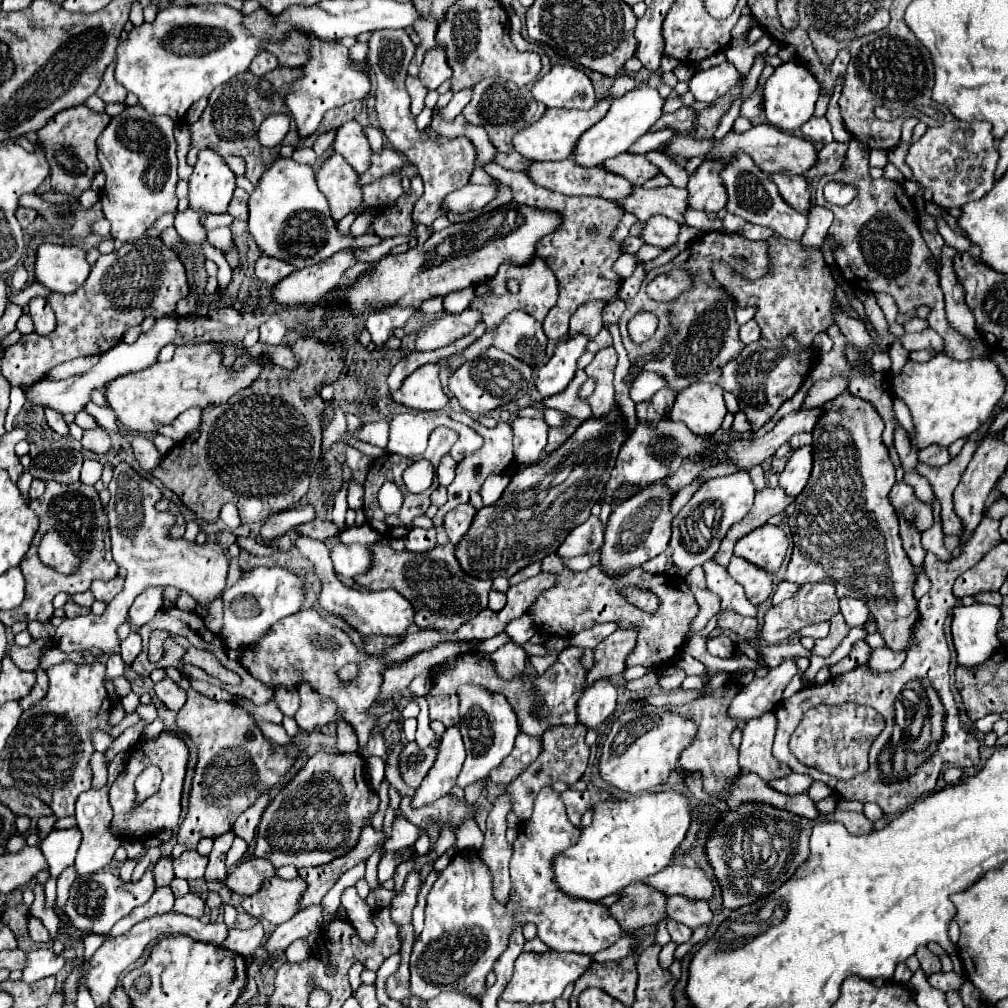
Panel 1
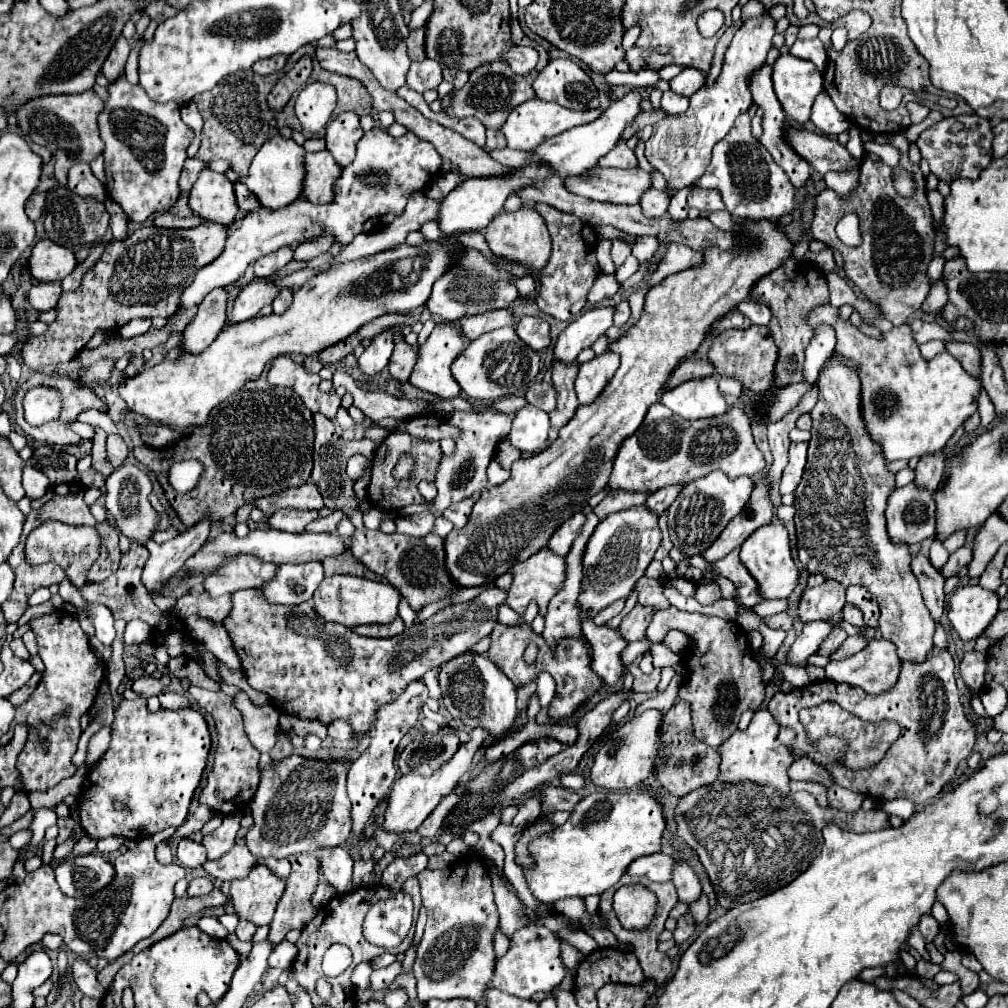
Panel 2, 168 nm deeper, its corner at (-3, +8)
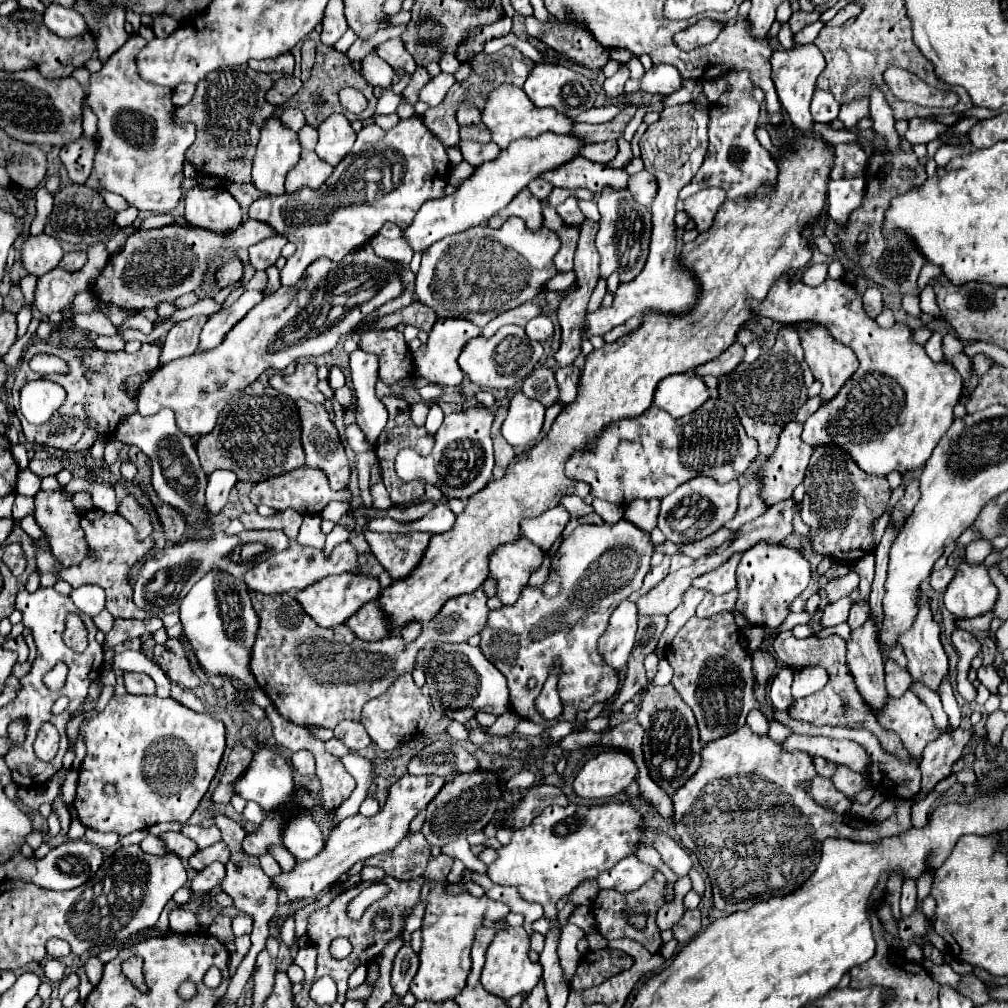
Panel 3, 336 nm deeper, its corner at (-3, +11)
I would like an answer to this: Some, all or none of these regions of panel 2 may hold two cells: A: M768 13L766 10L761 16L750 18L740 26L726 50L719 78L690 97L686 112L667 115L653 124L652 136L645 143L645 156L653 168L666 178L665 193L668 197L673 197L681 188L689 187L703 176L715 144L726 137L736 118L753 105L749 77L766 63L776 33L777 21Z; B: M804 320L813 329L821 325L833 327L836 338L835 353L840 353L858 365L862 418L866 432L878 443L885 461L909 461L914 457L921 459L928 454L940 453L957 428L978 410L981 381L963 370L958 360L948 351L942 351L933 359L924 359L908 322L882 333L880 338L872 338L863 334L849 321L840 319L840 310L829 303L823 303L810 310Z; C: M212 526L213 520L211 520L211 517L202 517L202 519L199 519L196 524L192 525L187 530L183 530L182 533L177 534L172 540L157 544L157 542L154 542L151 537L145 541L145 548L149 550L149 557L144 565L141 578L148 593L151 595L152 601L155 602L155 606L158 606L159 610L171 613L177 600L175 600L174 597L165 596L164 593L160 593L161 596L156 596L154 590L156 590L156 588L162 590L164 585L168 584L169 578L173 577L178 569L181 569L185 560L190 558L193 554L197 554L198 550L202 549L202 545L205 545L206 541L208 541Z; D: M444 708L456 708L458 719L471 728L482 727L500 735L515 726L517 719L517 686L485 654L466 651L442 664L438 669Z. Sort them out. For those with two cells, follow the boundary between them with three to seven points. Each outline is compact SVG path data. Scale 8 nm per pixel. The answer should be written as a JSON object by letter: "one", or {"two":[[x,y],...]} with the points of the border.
{"A":"one","B":"one","C":"one","D":"one"}

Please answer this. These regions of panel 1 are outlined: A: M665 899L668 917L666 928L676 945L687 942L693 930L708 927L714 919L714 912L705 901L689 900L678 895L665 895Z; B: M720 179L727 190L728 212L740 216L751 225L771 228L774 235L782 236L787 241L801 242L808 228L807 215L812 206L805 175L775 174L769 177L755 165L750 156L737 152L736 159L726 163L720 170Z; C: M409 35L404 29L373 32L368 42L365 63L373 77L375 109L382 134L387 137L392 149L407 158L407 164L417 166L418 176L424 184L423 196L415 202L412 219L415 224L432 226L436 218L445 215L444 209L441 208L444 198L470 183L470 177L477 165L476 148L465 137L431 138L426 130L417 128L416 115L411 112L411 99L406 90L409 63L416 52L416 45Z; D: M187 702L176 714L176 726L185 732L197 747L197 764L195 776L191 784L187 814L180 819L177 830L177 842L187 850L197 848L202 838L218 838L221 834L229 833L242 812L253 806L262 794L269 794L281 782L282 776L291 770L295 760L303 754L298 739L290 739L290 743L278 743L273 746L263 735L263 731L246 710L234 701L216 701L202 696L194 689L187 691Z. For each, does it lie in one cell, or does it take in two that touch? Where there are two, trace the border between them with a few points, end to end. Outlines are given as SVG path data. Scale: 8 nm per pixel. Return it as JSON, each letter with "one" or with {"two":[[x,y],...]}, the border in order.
{"A":{"two":[[668,918],[681,921],[692,930]]},"B":{"two":[[772,177],[771,180],[776,185],[779,196],[788,205],[806,216]]},"C":"one","D":"one"}

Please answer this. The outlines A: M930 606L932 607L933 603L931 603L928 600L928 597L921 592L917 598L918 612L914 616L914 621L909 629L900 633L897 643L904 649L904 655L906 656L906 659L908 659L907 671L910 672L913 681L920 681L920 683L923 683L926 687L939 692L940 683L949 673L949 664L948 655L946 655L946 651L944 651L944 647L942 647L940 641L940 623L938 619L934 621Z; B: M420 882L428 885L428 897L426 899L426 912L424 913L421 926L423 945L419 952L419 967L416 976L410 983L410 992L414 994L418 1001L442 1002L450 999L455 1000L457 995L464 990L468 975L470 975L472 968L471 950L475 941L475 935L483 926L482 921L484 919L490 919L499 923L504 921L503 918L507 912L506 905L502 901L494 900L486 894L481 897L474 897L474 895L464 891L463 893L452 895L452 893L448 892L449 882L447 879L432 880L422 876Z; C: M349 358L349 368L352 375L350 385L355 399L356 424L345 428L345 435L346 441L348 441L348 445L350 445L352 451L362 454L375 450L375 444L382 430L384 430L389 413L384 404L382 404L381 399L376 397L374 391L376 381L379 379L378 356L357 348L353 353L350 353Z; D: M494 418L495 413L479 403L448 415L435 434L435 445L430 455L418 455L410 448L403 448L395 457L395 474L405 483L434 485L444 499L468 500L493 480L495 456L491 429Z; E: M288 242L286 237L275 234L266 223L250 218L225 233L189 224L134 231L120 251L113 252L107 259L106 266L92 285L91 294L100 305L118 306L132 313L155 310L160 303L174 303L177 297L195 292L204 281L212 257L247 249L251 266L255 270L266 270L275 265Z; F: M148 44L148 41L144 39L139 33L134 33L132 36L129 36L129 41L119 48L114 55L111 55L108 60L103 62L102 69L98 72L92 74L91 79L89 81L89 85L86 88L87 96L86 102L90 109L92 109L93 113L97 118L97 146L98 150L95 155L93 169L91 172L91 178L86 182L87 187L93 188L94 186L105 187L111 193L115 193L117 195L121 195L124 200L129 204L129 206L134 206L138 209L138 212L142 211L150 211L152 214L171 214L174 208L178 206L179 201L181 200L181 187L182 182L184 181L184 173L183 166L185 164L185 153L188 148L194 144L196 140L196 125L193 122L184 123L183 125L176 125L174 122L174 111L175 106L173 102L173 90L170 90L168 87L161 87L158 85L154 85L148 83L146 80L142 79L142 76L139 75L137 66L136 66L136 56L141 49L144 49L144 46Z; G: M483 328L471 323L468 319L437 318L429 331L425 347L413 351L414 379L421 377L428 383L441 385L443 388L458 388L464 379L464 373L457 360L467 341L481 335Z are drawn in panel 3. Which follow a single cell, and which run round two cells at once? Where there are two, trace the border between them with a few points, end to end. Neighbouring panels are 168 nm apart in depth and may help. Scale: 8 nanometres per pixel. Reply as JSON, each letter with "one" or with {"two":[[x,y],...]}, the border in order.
{"A":"one","B":"one","C":{"two":[[356,423],[357,427],[374,444]]},"D":"one","E":{"two":[[274,234],[255,242],[247,249]]},"F":"one","G":"one"}

